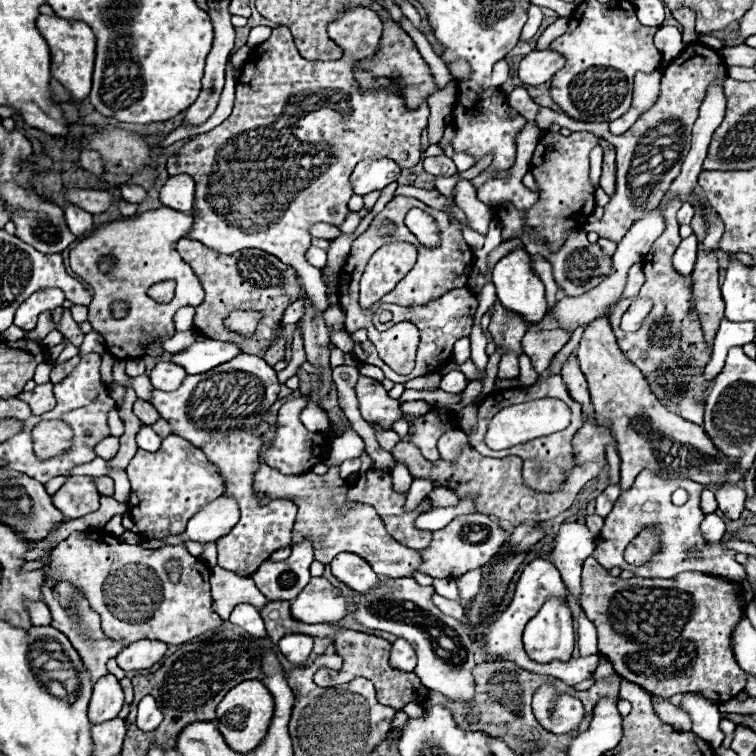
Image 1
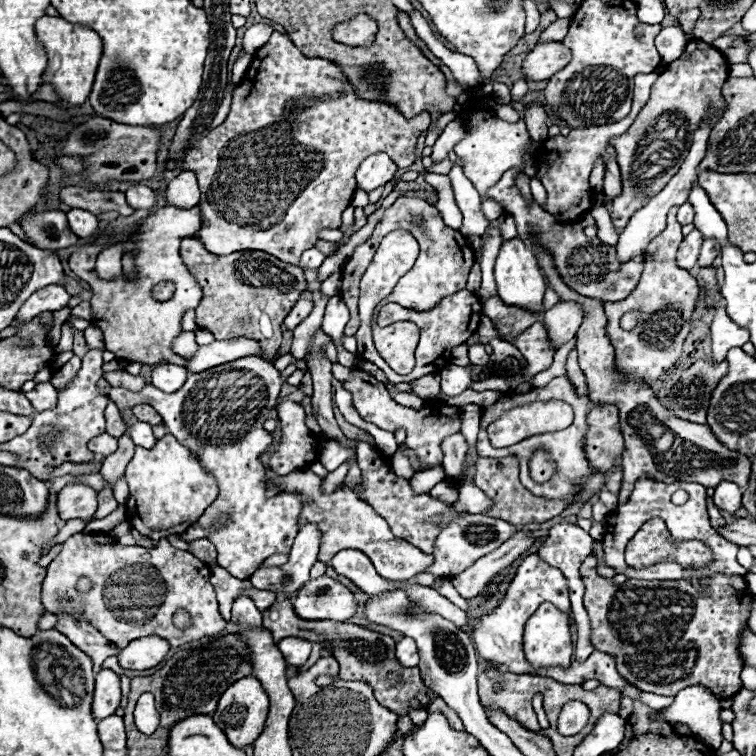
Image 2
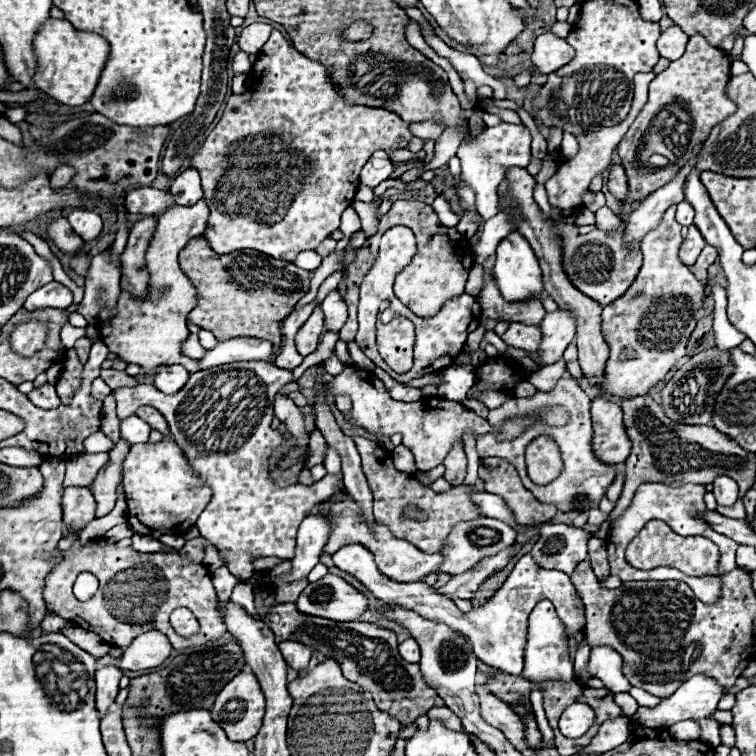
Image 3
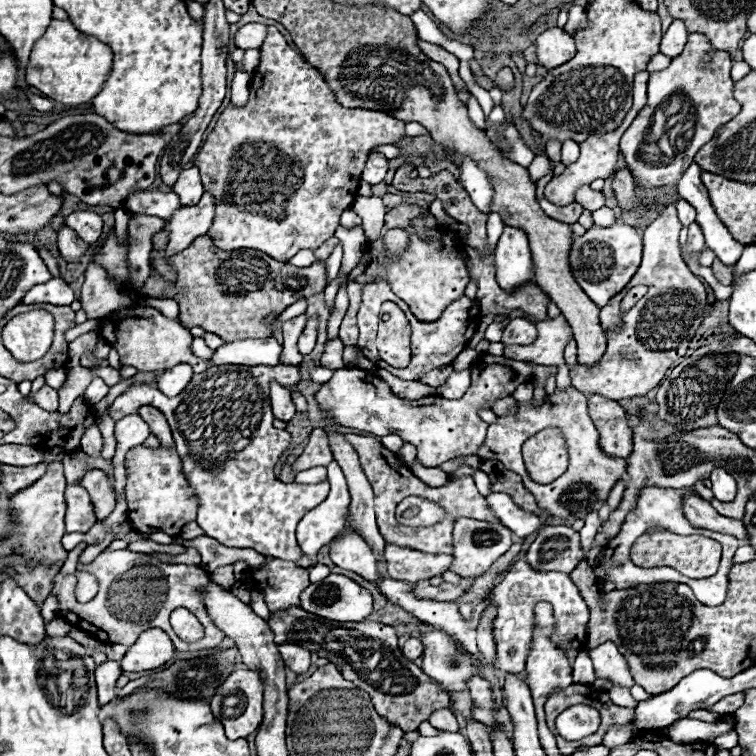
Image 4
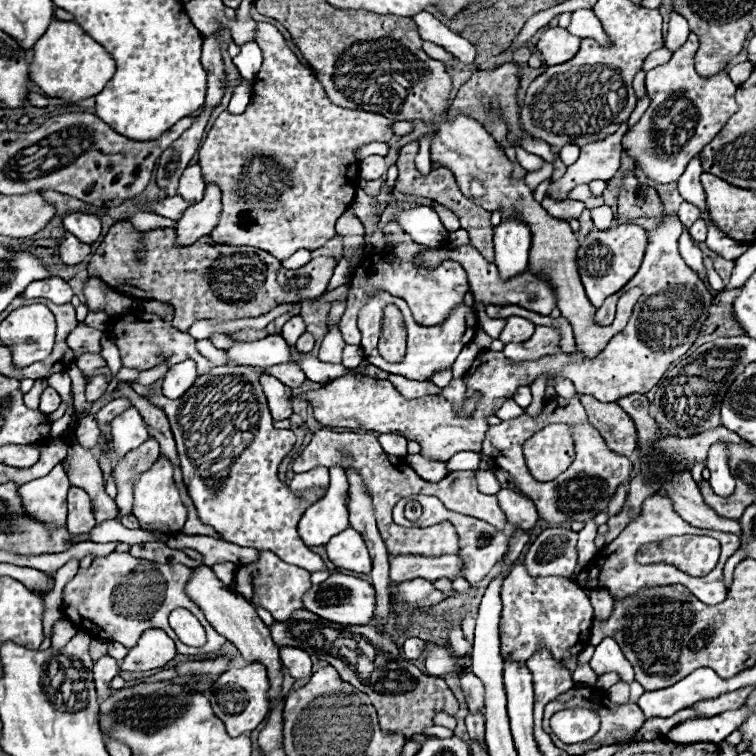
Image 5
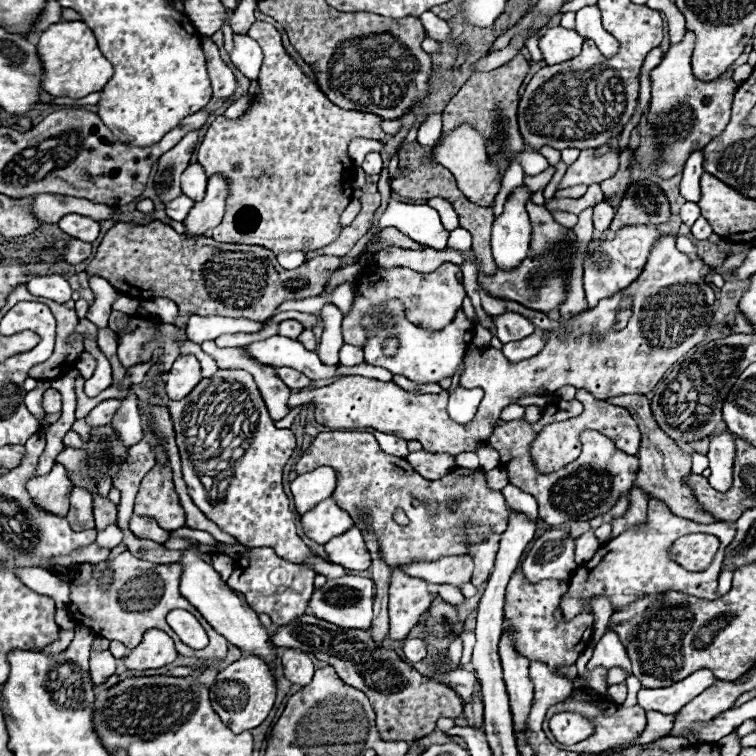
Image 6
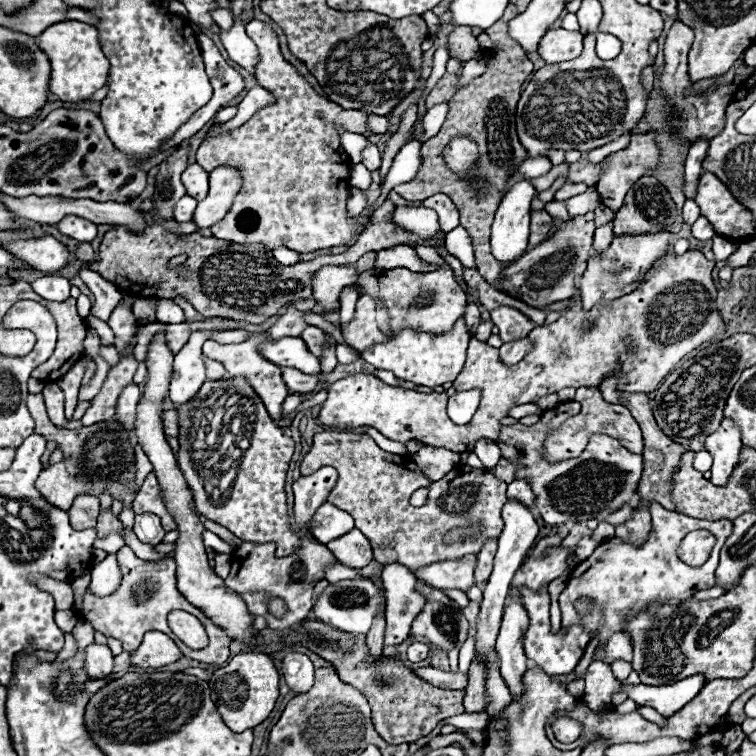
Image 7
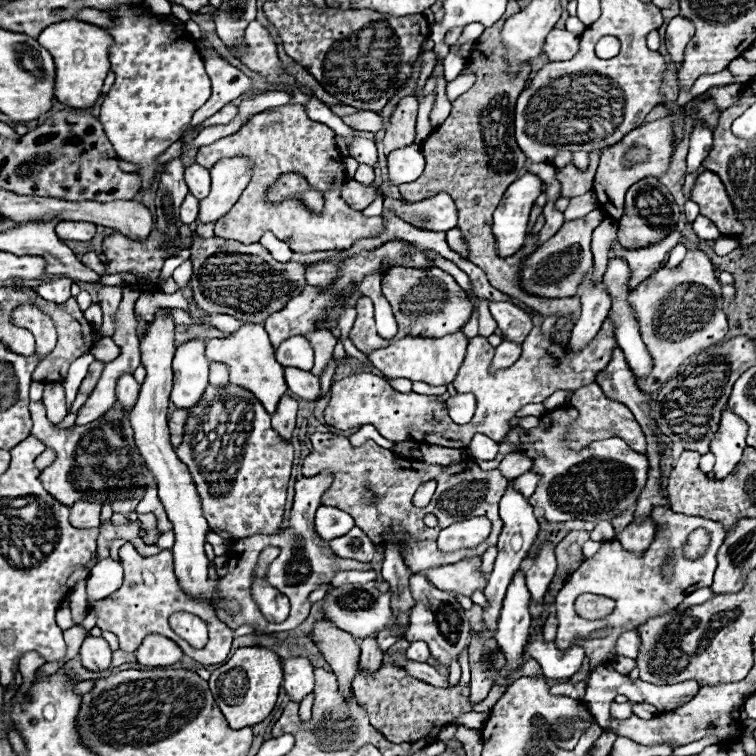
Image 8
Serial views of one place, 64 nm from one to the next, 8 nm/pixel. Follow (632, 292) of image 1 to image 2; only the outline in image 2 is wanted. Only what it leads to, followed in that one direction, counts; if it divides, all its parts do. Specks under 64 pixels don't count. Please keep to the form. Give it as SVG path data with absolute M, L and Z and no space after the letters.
M524 168L508 170L504 174L504 178L488 190L488 196L498 198L498 202L504 206L504 210L514 216L516 226L518 226L518 236L524 242L529 239L532 246L541 245L548 248L554 254L554 262L556 262L556 268L558 268L562 280L578 294L584 294L588 298L598 298L604 302L618 302L620 298L626 298L636 288L636 282L640 280L642 256L634 256L632 260L622 264L622 262L618 262L616 246L604 244L598 236L594 236L594 238L584 236L582 226L578 226L578 224L558 224L556 218L552 214L548 214L546 210L542 210L536 202L528 204L520 196L518 188L514 186L514 178L522 170Z

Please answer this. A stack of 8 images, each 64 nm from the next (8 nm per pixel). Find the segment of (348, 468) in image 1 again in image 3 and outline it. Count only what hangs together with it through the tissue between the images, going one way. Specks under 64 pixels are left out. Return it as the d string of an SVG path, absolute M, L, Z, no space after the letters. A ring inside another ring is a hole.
M236 362L232 366L216 366L192 374L188 384L174 396L162 394L150 384L138 384L134 388L116 390L116 414L120 420L132 416L140 406L152 406L164 414L176 444L180 446L180 450L190 462L190 468L212 490L212 498L206 504L204 512L200 514L196 526L200 528L202 538L210 540L224 554L226 566L242 582L246 582L254 572L252 558L258 556L278 556L282 560L294 558L296 530L300 522L304 520L306 512L310 512L314 506L330 498L338 482L330 474L312 486L304 486L304 484L278 486L270 478L270 456L284 444L284 434L270 428L270 422L274 418L272 402L276 392L288 382L292 382L292 370L278 368L268 362ZM230 380L234 380L236 384L234 390L222 390L222 386Z

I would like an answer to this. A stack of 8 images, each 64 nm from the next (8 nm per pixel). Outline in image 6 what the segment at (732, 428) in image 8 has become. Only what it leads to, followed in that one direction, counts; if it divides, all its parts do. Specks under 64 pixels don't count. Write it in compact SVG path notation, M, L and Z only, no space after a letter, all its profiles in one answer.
M724 428L720 434L710 438L708 460L712 476L708 480L712 488L724 492L732 486L734 458L736 458L736 436L728 428Z

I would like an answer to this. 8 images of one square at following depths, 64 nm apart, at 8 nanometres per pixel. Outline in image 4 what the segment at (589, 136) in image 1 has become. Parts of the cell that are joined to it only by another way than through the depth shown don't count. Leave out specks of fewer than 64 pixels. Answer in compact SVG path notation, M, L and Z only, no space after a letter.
M638 72L634 76L634 106L632 110L626 114L624 122L620 124L620 128L616 128L612 134L604 134L604 136L592 136L588 138L588 142L582 142L580 144L580 158L574 162L574 164L568 164L566 170L560 174L560 176L554 176L546 190L544 190L544 196L550 200L550 202L556 202L558 206L562 204L568 204L568 202L574 202L574 194L580 186L584 184L590 184L594 182L596 178L610 178L616 170L616 162L618 162L618 154L620 154L620 148L618 148L618 142L622 138L622 134L628 130L628 126L632 124L632 120L638 116L640 108L644 108L646 104L646 82L648 82L648 72Z

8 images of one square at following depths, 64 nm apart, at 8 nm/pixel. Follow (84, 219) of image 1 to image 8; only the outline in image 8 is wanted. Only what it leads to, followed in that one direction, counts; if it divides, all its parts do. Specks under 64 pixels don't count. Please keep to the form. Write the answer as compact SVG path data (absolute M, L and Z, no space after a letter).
M62 220L56 226L56 234L58 234L58 238L62 242L66 242L66 240L88 242L96 234L96 224L92 224L92 222L68 222L68 220Z

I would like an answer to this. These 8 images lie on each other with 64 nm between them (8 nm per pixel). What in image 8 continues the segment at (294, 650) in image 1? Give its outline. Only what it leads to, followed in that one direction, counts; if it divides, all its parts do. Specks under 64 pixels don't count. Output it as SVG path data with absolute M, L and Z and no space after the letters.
M306 658L284 660L284 690L292 702L302 702L314 690L314 674Z

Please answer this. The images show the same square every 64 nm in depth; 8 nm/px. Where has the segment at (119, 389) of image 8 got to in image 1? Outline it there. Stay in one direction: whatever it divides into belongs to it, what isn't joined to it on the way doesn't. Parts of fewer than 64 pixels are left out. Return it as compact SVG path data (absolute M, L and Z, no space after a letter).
M142 426L136 434L136 442L142 450L148 450L148 452L156 452L160 448L160 442L162 438L150 428L150 426Z

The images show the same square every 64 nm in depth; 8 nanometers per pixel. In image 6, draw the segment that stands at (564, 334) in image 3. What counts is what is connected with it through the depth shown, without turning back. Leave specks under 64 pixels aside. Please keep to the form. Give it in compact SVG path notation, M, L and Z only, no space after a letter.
M536 328L534 334L526 336L524 340L518 342L508 342L502 346L502 354L510 360L510 362L522 362L524 358L532 358L532 354L536 354L536 350L540 350L544 346L544 332Z

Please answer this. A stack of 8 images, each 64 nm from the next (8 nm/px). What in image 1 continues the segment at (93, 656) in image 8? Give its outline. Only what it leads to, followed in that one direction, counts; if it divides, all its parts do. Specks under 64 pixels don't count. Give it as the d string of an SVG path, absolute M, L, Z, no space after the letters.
M114 674L102 676L94 684L94 692L88 708L90 722L96 724L96 722L106 722L108 718L116 718L122 704L124 704L124 694L118 678Z

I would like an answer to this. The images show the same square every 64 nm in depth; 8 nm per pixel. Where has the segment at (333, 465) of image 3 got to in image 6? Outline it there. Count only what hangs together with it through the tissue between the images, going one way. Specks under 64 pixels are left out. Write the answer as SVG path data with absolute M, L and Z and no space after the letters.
M326 498L318 506L314 506L308 514L302 516L302 528L308 538L318 544L328 542L334 536L344 534L354 526L348 512L340 510L332 498Z

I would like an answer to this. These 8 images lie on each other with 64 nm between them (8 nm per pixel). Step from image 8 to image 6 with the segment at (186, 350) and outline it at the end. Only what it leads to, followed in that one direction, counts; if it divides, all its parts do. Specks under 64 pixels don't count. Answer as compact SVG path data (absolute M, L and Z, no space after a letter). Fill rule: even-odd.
M192 314L186 326L188 340L194 344L202 344L204 340L216 338L220 334L234 334L234 332L256 332L262 330L262 324L244 318L222 318L222 316L196 316ZM192 354L180 356L166 374L166 394L170 400L182 400L196 388L200 380L202 380L202 370L196 356Z

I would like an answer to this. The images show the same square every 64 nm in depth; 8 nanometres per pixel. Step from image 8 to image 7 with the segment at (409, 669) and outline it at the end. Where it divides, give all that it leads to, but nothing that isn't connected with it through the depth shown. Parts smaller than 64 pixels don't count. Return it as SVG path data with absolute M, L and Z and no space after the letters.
M422 666L418 670L414 670L414 674L426 682L430 682L432 686L438 688L446 688L446 690L464 690L468 684L468 678L462 672L444 672L432 666Z

